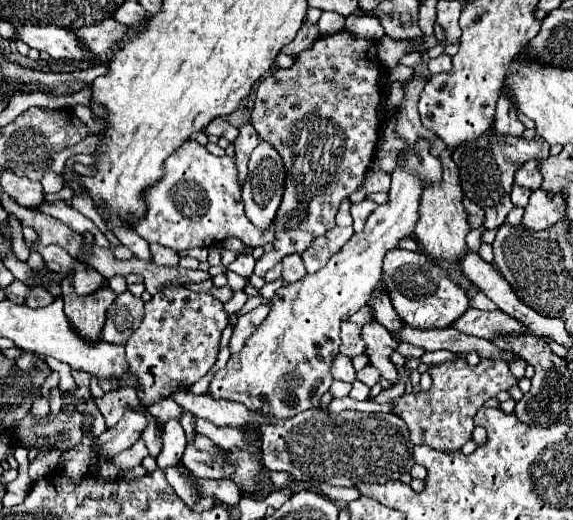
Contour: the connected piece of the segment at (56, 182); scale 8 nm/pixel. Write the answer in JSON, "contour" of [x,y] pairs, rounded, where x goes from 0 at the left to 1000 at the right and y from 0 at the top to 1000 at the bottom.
{"contour":[[[89,327],[77,333],[77,338],[70,352],[73,354],[77,369],[99,371],[110,362],[110,342],[105,335],[98,335]]]}

